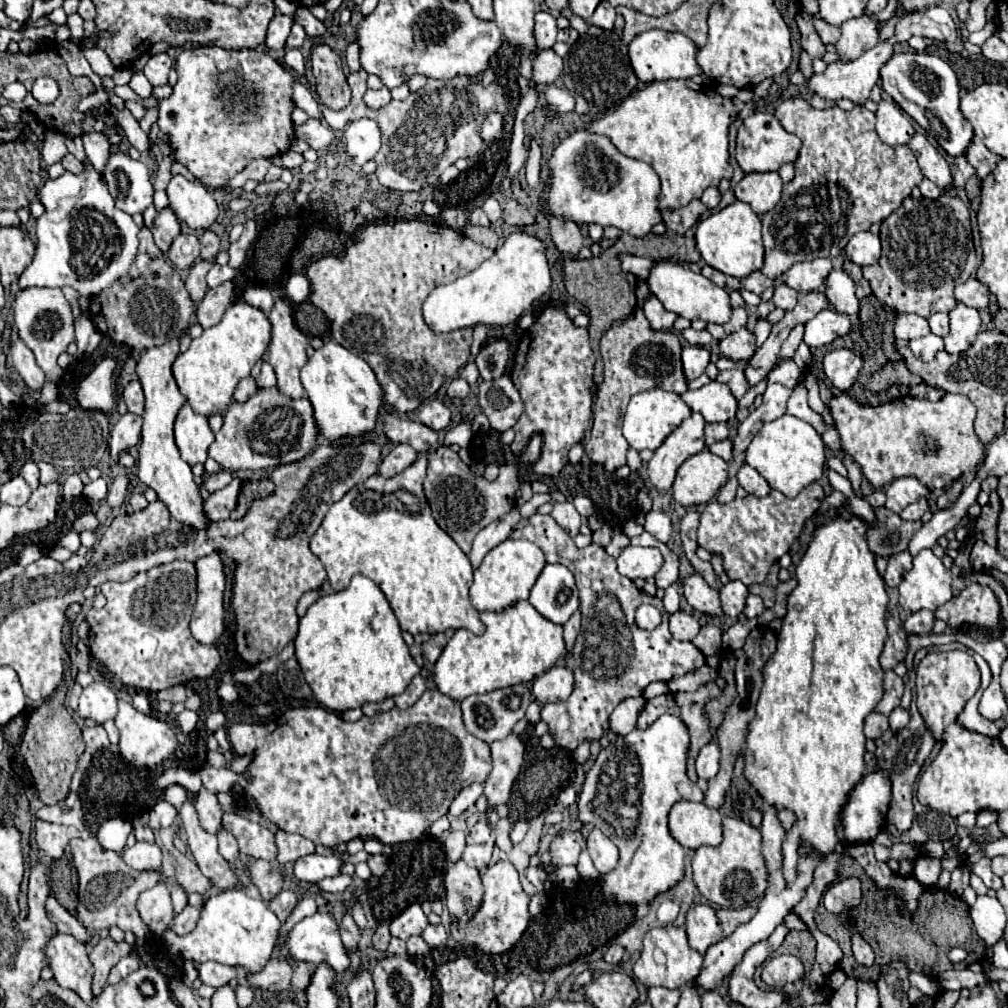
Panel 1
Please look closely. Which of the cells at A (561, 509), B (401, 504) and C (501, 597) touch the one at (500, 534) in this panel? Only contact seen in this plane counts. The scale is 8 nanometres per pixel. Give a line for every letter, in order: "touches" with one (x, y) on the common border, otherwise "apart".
A: apart
B: touches (469, 561)
C: touches (489, 551)

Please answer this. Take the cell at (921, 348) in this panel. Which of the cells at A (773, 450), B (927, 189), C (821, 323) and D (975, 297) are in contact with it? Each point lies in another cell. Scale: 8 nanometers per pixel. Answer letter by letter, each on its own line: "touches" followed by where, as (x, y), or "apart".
A: apart
B: apart
C: apart
D: apart

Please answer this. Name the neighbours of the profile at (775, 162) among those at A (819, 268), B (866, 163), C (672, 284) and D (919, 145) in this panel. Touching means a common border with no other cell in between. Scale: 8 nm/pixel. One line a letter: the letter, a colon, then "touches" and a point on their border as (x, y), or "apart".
A: apart
B: touches (789, 132)
C: apart
D: apart

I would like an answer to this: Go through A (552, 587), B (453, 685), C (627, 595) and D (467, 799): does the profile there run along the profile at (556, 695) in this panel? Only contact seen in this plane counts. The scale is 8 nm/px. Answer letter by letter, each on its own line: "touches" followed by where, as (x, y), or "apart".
A: apart
B: touches (543, 672)
C: touches (572, 688)
D: apart

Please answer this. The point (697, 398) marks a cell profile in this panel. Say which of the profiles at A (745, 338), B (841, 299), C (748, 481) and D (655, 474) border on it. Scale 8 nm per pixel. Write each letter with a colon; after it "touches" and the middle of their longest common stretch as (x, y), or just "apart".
A: apart
B: apart
C: apart
D: touches (701, 416)

